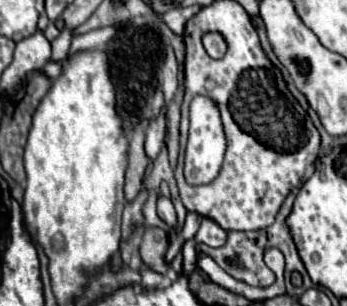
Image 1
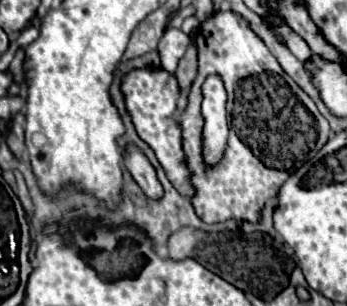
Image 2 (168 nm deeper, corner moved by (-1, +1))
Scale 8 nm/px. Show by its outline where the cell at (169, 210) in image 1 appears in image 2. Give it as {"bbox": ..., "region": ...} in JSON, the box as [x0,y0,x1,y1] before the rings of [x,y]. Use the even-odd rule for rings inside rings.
{"bbox":[125,148,163,200],"region":[[[137,148],[129,150],[125,166],[131,172],[131,176],[135,178],[135,182],[141,186],[141,190],[145,192],[147,198],[151,198],[151,200],[161,200],[163,198],[163,186],[157,180],[155,168],[149,164],[149,160]]]}

